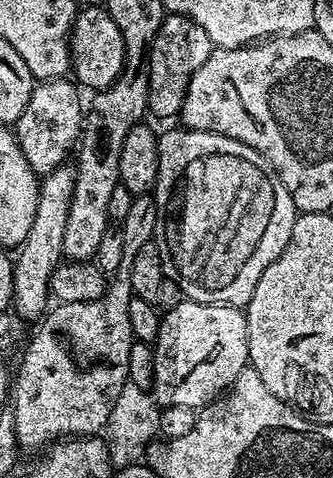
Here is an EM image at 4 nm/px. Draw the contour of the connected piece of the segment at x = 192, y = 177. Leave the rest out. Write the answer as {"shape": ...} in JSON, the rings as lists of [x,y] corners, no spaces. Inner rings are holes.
{"shape":[[[177,126],[174,132],[161,132],[157,141],[159,170],[156,191],[163,197],[163,227],[155,237],[166,281],[176,284],[188,299],[204,304],[230,304],[244,309],[263,270],[283,254],[291,242],[291,230],[299,215],[287,186],[279,182],[275,170],[251,146],[214,132],[191,132]]]}

